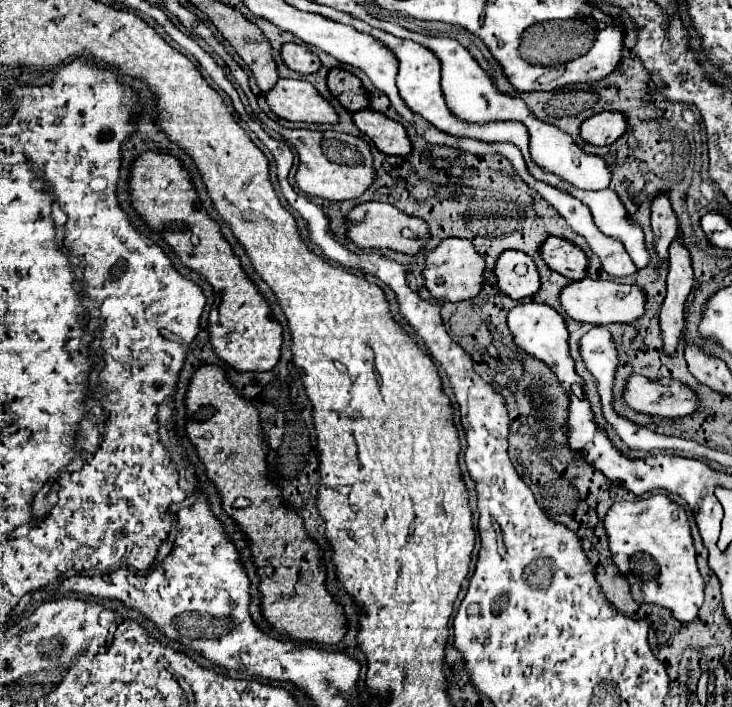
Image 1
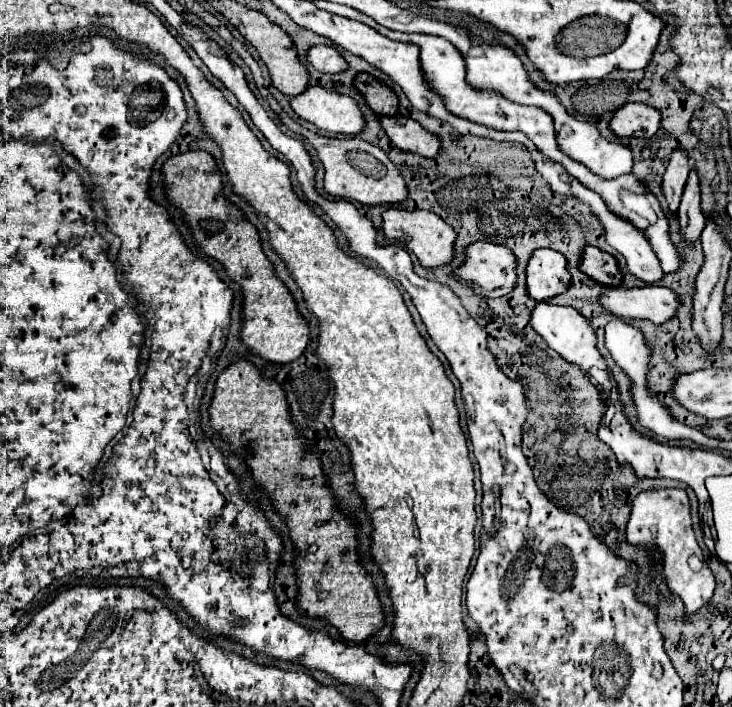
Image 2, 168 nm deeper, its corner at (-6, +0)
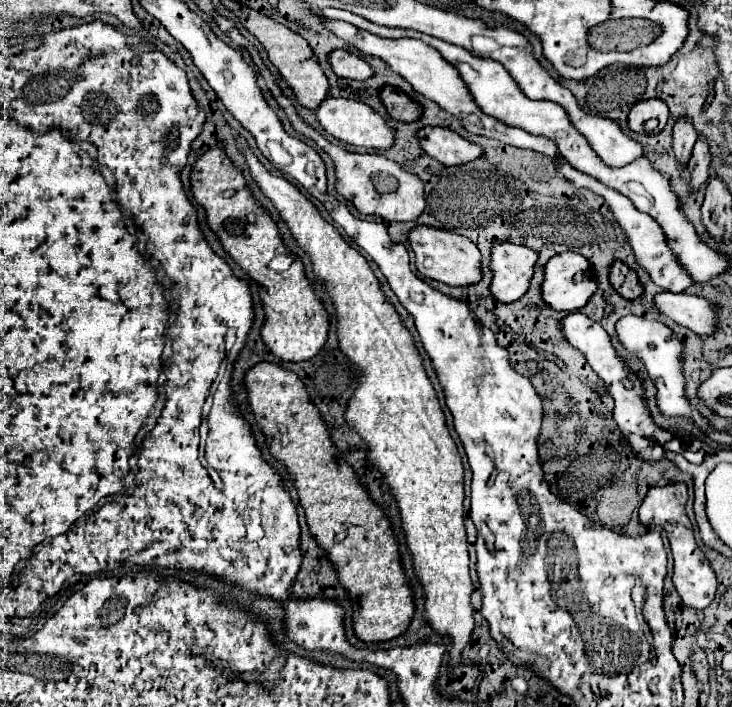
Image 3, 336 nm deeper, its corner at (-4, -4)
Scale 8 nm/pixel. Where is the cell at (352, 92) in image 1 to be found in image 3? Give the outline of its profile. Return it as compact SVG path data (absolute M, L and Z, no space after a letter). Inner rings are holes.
M385 86L381 90L381 100L389 112L391 118L401 120L401 122L415 122L421 118L421 104L417 104L413 98L409 98L403 90L393 88L393 86Z

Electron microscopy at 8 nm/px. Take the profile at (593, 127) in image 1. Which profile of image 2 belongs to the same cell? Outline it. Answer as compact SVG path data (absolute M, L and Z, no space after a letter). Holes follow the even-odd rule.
M625 104L613 114L609 128L617 138L651 138L659 128L659 112L647 104Z

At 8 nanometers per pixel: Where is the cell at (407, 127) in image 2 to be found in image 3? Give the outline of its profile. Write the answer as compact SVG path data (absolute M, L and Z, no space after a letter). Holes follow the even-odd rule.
M423 128L417 132L421 148L439 160L445 166L457 166L473 162L475 158L483 156L483 148L461 138L457 132L449 128Z

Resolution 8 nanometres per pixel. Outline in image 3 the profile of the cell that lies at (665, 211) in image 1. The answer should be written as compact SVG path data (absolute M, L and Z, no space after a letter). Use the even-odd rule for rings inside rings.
M681 116L673 128L673 150L675 150L675 156L677 156L681 168L687 166L687 160L691 158L691 150L693 150L693 144L697 138L699 138L699 134L697 134L693 122L689 120L689 116Z

